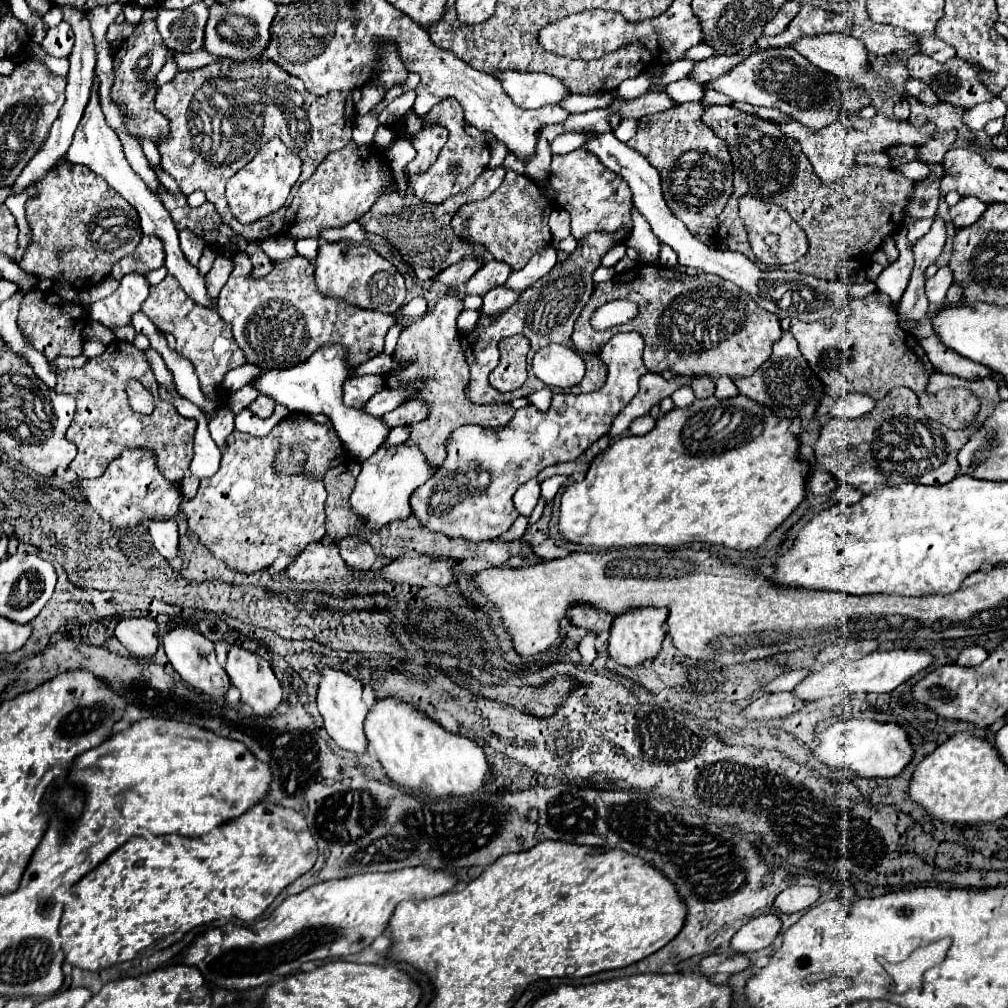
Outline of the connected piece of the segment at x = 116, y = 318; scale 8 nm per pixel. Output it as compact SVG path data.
M126 274L112 296L90 306L92 320L99 321L108 328L128 324L130 314L138 312L142 302L148 298L148 288L150 284L146 280L146 274Z

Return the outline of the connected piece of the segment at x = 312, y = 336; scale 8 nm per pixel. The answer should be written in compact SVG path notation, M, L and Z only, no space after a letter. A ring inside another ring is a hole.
M236 254L234 270L216 300L218 314L226 322L232 324L234 338L236 338L238 346L242 348L242 352L246 354L250 364L256 364L262 370L292 368L292 366L304 362L306 358L310 358L314 354L314 350L318 350L320 346L332 344L332 342L344 344L350 350L348 358L352 364L364 364L366 360L370 360L372 356L378 356L384 350L386 332L396 322L396 318L392 314L364 310L364 308L352 306L340 298L330 298L330 296L322 294L314 284L314 266L306 258L296 256L292 260L280 260L280 262L276 262L272 274L268 274L268 278L260 278L260 280L252 278L250 270L252 270L252 264L248 262L248 256Z

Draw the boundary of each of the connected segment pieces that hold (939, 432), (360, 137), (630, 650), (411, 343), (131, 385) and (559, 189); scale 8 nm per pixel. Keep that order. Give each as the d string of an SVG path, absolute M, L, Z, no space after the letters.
M934 372L930 378L930 392L940 392L944 388L964 386L976 392L980 398L980 412L976 424L970 424L964 430L952 430L926 418L918 404L918 396L910 388L894 388L878 400L876 408L860 418L842 420L832 418L822 430L818 444L814 446L816 468L830 472L844 484L858 488L860 492L868 494L878 486L896 486L906 482L916 484L946 484L958 474L958 450L968 442L970 434L978 428L978 424L992 414L996 404L1000 402L998 384L990 378L984 380L964 380L950 374Z
M370 112L368 116L358 116L358 118L356 118L356 126L354 126L354 136L352 136L352 140L354 140L358 146L372 144L372 138L374 138L376 128L378 128L378 120L372 118L372 112Z
M632 608L626 610L624 614L616 616L610 628L610 644L608 644L608 652L610 656L626 666L638 666L650 658L656 658L660 652L660 644L664 640L664 622L668 618L668 610L666 608Z
M448 290L438 300L434 310L426 312L420 320L412 322L408 328L400 332L398 346L392 354L396 360L410 360L410 364L400 372L390 372L388 378L390 388L398 388L410 382L412 378L426 380L426 388L420 394L416 394L416 398L426 400L432 406L432 412L424 422L410 424L412 436L406 444L420 446L420 450L424 452L428 462L432 462L434 468L442 466L446 458L446 442L456 428L464 424L500 428L506 426L516 412L510 404L474 404L468 400L466 388L468 388L470 374L468 374L468 364L464 360L464 352L460 350L458 328L456 328L456 318L460 312L462 312L462 298L458 296L458 290Z
M128 380L126 394L128 394L128 402L130 402L130 406L132 406L134 412L152 414L152 410L154 410L154 398L152 398L152 394L138 380Z
M578 148L570 154L554 154L550 182L556 190L558 208L566 210L572 218L572 236L580 240L584 234L604 230L616 232L618 228L628 228L632 224L632 192L630 186L618 174L612 174L592 152Z

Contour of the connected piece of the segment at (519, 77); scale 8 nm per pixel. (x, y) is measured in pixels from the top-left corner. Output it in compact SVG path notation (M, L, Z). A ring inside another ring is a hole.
M504 72L500 74L504 92L524 108L542 108L546 104L560 104L572 92L554 76L544 72Z

